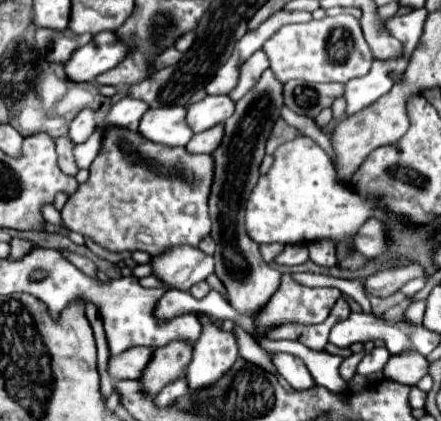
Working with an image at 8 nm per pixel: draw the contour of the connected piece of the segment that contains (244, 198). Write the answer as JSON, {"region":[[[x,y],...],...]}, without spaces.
{"region":[[[266,68],[256,86],[236,102],[234,114],[224,122],[224,138],[212,152],[214,182],[208,206],[212,218],[210,236],[216,242],[216,276],[224,282],[230,294],[230,304],[240,314],[250,314],[252,310],[264,306],[280,286],[280,272],[262,260],[260,244],[252,242],[248,234],[244,234],[244,206],[248,202],[248,194],[254,190],[260,178],[258,168],[266,154],[266,140],[280,118],[282,108],[284,84],[276,78],[276,74],[272,74],[270,68]]]}

